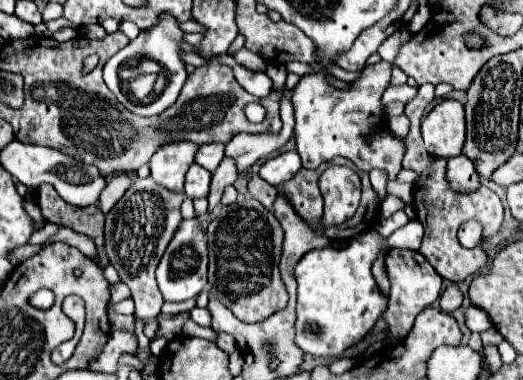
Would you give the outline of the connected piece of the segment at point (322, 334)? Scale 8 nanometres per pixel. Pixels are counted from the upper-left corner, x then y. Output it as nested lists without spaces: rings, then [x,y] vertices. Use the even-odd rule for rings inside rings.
[[[410,220],[406,226],[394,231],[388,240],[382,240],[372,229],[352,238],[342,250],[322,248],[304,254],[294,270],[298,280],[294,344],[310,356],[340,358],[346,348],[364,340],[388,308],[388,298],[378,290],[378,284],[370,272],[372,262],[380,254],[382,246],[388,250],[406,248],[418,251],[422,232],[422,224],[418,220]]]

